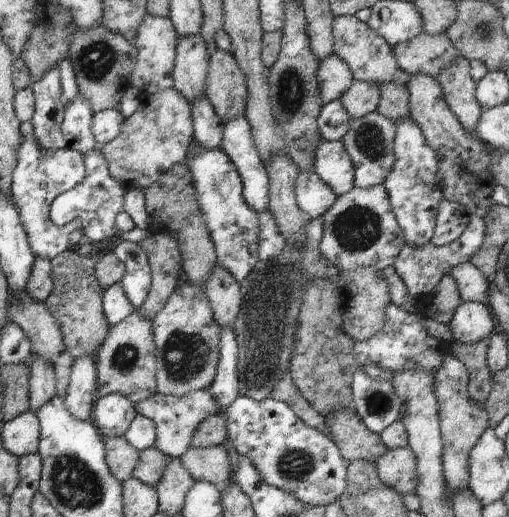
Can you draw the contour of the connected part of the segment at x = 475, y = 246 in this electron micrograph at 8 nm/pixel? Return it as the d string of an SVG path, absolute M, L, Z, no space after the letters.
M470 215L470 223L466 230L449 245L438 246L433 244L424 245L424 247L411 247L406 245L401 253L398 253L394 259L393 267L398 273L400 279L408 289L410 297L417 298L420 295L430 295L432 289L440 283L440 279L444 275L449 275L450 271L460 265L460 263L470 262L470 259L478 253L480 247L483 245L485 238L485 224L478 215Z

